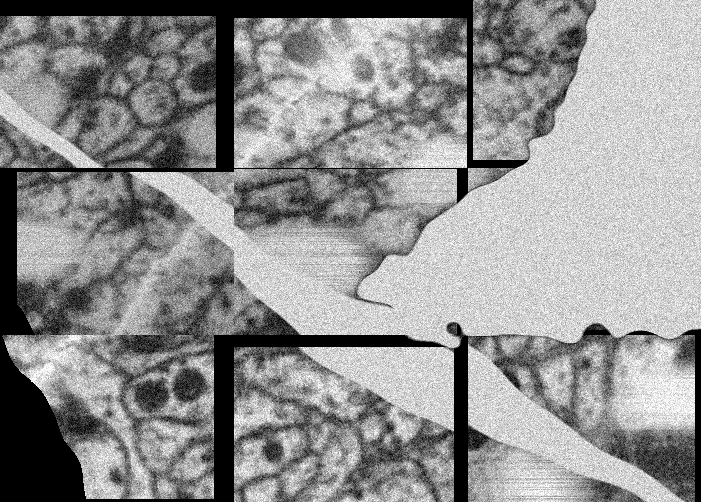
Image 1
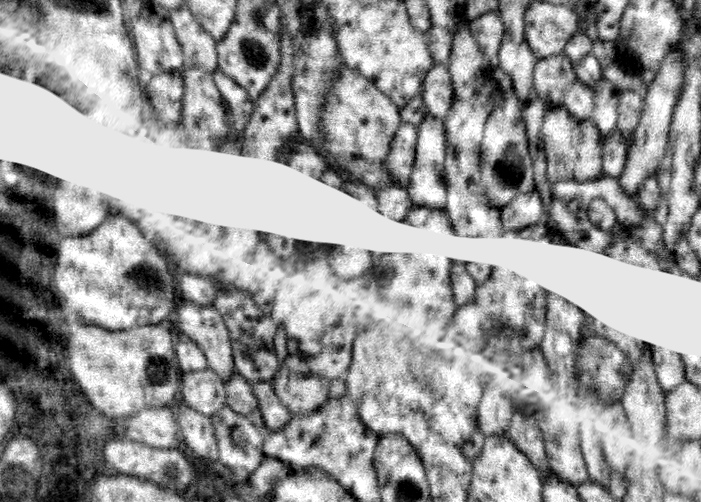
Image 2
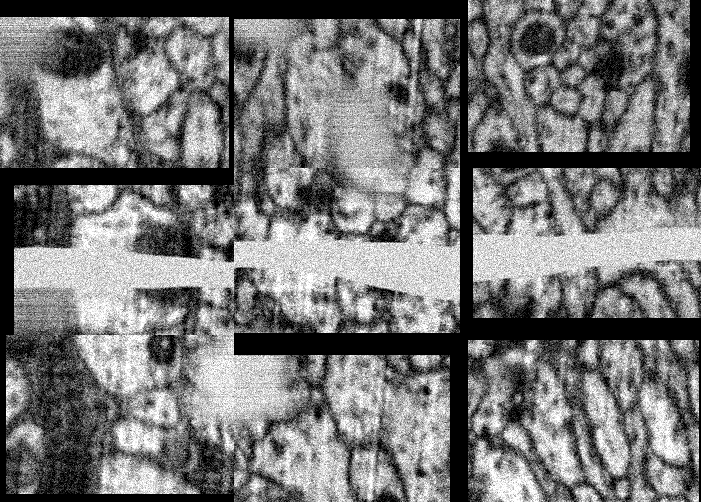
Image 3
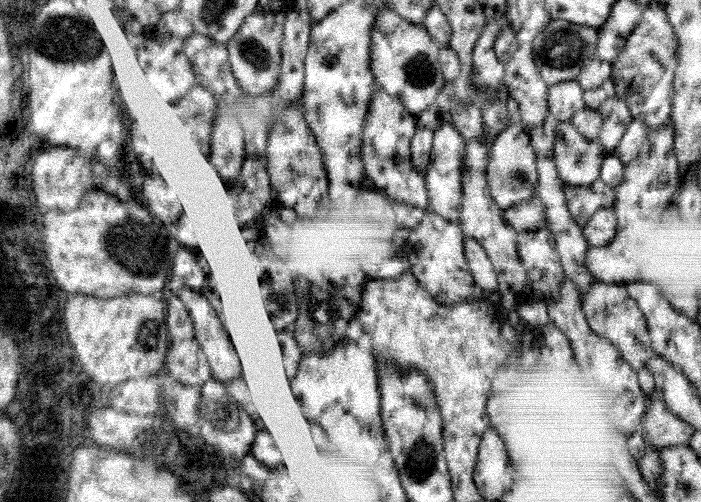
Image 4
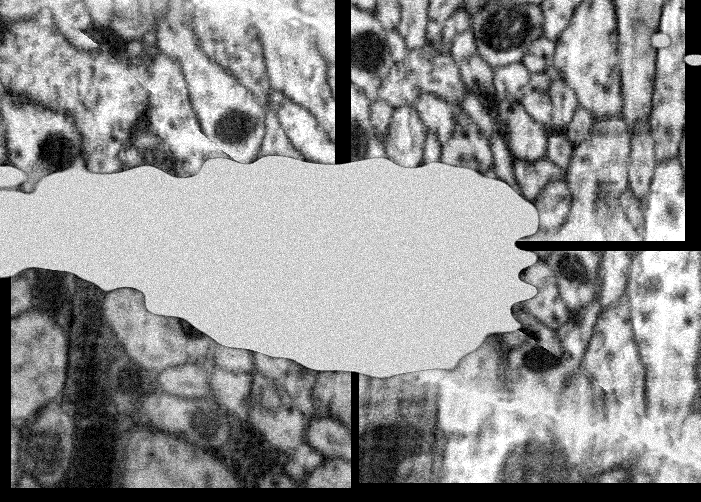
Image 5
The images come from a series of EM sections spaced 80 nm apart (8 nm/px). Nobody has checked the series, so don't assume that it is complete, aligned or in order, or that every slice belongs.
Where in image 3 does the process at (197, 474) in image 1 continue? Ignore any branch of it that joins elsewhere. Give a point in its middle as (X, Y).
(195, 62)

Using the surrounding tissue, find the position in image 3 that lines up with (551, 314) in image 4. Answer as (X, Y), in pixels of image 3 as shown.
(535, 349)

